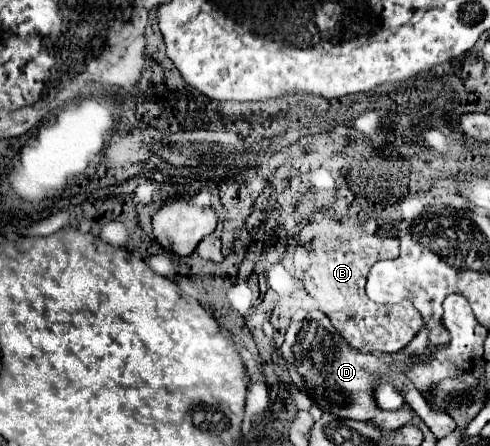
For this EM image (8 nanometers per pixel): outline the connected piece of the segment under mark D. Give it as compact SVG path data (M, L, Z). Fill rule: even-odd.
M312 311L306 319L292 321L292 325L286 331L282 355L290 367L292 381L300 387L300 391L310 395L310 399L322 411L346 419L374 421L380 429L398 429L410 423L416 417L416 413L408 407L402 407L398 411L378 409L374 401L374 389L382 383L388 383L400 393L406 385L410 385L410 379L406 377L406 357L430 357L428 329L424 327L414 337L414 341L410 341L410 345L406 345L406 349L400 349L398 353L374 355L350 349L346 341L342 341L342 335L334 329L330 319L320 311Z

